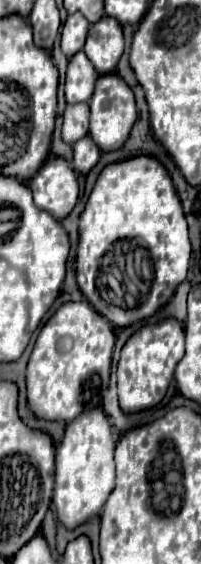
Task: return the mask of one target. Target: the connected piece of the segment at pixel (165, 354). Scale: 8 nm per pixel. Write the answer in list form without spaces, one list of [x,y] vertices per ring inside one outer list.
[[[167,317],[157,323],[147,323],[139,331],[135,331],[121,349],[121,359],[117,365],[117,387],[119,387],[119,405],[125,413],[141,411],[157,405],[173,379],[173,371],[177,361],[183,357],[185,333],[183,323]]]

